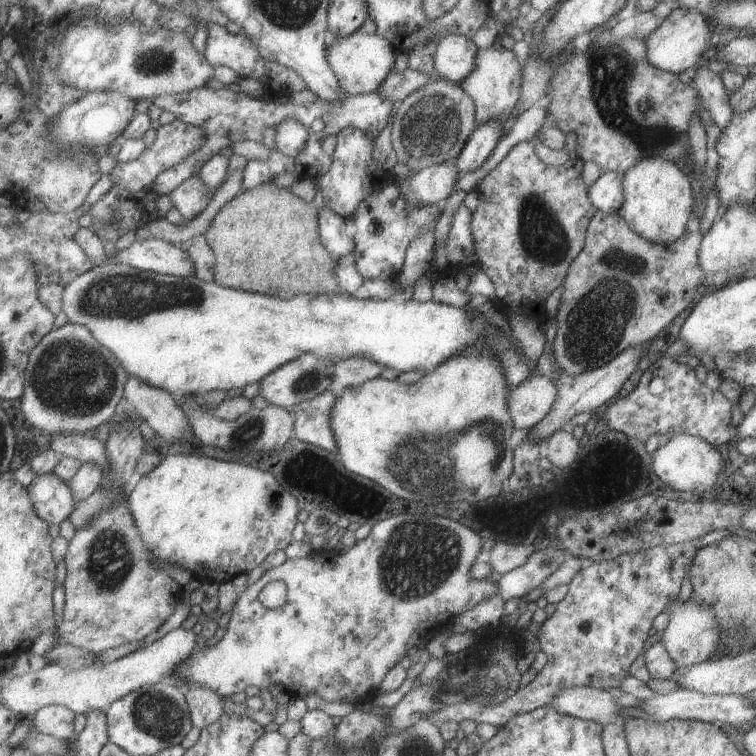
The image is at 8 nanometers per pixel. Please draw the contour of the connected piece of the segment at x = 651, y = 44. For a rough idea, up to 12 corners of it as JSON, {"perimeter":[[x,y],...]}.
{"perimeter":[[674,9],[647,36],[652,66],[678,75],[713,45],[702,12]]}

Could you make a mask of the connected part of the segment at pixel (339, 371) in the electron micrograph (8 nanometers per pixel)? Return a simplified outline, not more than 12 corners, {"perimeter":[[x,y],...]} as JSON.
{"perimeter":[[366,356],[335,366],[346,390],[381,376],[388,366]]}

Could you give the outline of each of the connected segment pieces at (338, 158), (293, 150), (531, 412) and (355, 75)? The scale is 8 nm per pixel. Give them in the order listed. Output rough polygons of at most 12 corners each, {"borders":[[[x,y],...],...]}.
{"borders":[[[338,136],[318,181],[326,206],[352,222],[395,179],[374,158],[378,136]],[[290,118],[278,126],[278,148],[299,158],[312,131]],[[532,375],[511,390],[518,429],[532,430],[557,395],[552,380]],[[360,29],[334,35],[328,60],[350,95],[378,92],[399,53]]]}

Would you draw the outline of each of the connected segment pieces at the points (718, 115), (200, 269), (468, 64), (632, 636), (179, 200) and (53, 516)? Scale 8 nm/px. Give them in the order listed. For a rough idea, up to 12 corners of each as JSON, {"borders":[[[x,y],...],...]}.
{"borders":[[[696,68],[693,85],[720,130],[735,113],[720,76]],[[207,234],[182,247],[196,264],[196,276],[217,281],[217,254]],[[466,35],[439,42],[441,77],[461,83],[479,65],[480,49]],[[700,538],[593,562],[536,632],[547,663],[438,725],[504,727],[566,688],[618,688]],[[198,173],[171,196],[191,220],[216,192]],[[40,474],[29,488],[52,525],[76,510],[75,491],[60,474]]]}

